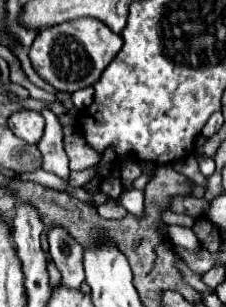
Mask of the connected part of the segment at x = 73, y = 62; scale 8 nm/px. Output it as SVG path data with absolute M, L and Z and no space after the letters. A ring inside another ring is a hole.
M75 19L41 29L29 49L29 59L37 75L49 81L57 91L75 93L77 89L91 87L99 81L103 69L115 59L121 45L123 39L105 23L97 19Z

